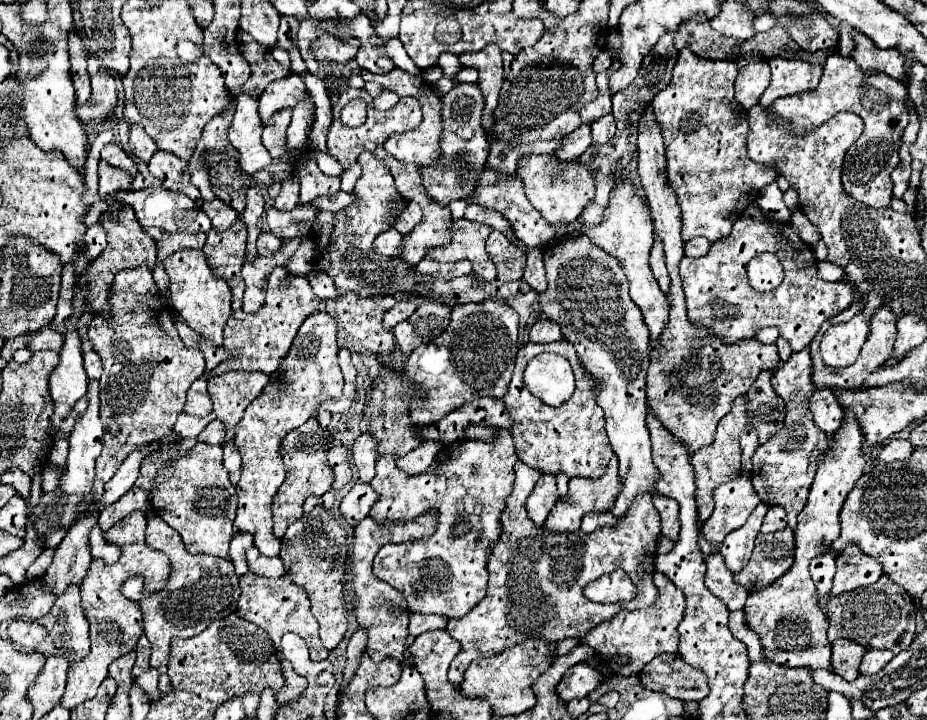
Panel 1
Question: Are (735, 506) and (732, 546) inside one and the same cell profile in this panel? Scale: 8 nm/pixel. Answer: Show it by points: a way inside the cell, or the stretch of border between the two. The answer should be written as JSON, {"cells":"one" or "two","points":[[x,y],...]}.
{"cells":"two","points":[[716,549],[720,547],[723,540],[731,532],[741,528],[747,522],[751,512],[762,501]]}

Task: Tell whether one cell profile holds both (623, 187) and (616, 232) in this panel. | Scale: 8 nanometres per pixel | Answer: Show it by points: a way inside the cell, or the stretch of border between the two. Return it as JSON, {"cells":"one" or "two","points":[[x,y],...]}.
{"cells":"one","points":[[625,210]]}

